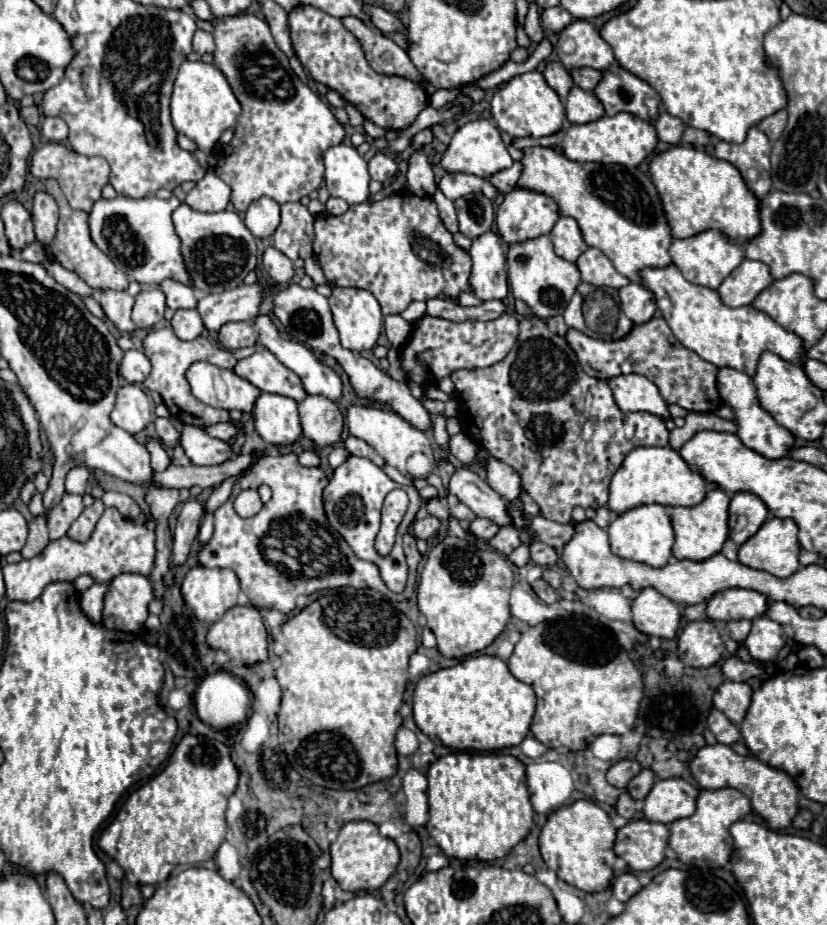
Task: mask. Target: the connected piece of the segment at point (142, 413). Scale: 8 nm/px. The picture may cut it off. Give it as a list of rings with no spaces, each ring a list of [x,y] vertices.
[[[124,385],[118,389],[116,407],[112,411],[112,423],[124,431],[136,435],[152,421],[152,403],[138,385]]]

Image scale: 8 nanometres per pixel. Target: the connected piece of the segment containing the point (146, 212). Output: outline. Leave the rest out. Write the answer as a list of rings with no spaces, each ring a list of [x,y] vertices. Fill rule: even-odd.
[[[154,195],[142,199],[116,197],[98,199],[90,211],[88,225],[90,237],[96,247],[110,257],[110,261],[130,279],[142,285],[160,285],[164,279],[176,279],[188,283],[188,273],[184,271],[184,261],[180,259],[180,239],[172,227],[172,211],[180,205],[176,197],[164,201]]]

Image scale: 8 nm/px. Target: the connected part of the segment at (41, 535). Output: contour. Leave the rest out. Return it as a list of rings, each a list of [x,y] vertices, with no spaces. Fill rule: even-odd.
[[[38,515],[38,517],[34,517],[34,521],[32,521],[32,525],[30,525],[28,541],[26,541],[26,545],[24,545],[24,549],[22,549],[20,553],[22,553],[24,559],[32,559],[32,557],[36,557],[48,543],[50,543],[50,539],[48,539],[48,527],[46,527],[44,519]]]

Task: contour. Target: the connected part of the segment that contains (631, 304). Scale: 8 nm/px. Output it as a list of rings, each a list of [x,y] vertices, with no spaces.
[[[628,283],[626,287],[622,287],[618,291],[618,295],[620,295],[622,311],[636,325],[642,325],[654,317],[654,313],[656,313],[654,295],[648,289],[644,289],[640,283]]]

